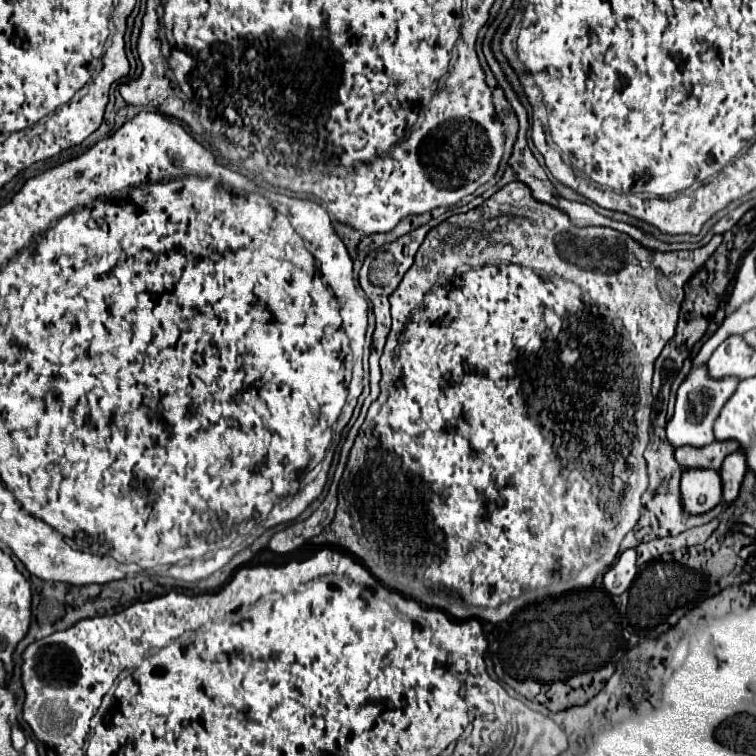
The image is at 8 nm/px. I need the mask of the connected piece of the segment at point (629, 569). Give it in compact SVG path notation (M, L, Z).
M627 549L621 553L615 565L605 571L603 575L603 585L611 595L621 595L623 591L629 589L631 581L635 579L637 565L635 565L635 549Z

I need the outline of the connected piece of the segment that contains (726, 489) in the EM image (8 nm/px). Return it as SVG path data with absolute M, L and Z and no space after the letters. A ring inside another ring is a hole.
M735 451L733 455L725 457L723 467L719 471L721 487L723 487L723 503L731 505L737 499L745 471L747 471L747 465L745 465L745 457L741 451Z

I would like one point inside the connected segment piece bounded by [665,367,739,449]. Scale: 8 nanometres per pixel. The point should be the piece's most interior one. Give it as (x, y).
(699, 400)

